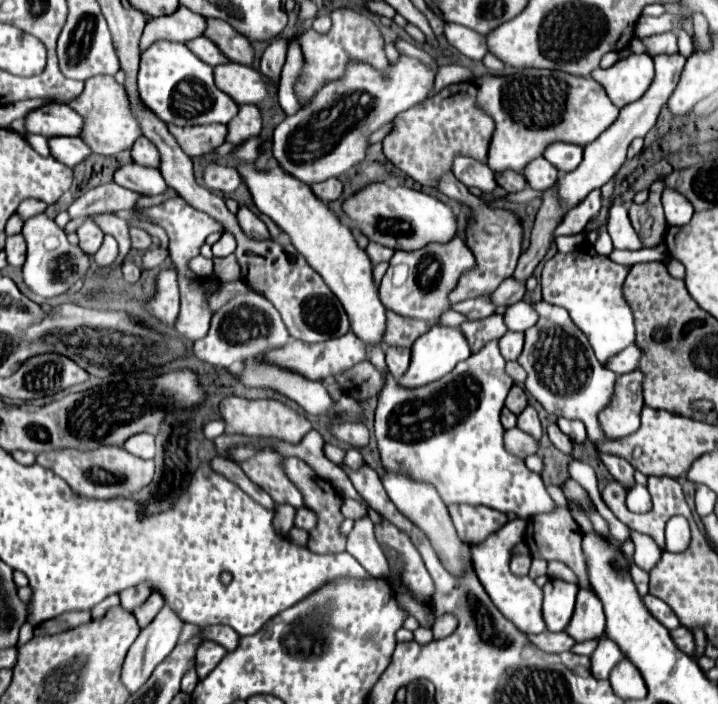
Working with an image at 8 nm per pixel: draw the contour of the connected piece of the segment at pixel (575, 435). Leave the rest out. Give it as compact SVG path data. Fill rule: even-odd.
M558 418L558 428L572 440L572 442L584 442L586 440L586 428L580 420L566 420Z

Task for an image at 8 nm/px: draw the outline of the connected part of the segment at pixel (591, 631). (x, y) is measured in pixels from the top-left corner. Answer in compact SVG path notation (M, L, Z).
M580 590L572 620L564 628L564 632L572 636L576 642L584 642L584 640L596 640L604 632L604 626L606 622L604 622L602 602L594 592Z

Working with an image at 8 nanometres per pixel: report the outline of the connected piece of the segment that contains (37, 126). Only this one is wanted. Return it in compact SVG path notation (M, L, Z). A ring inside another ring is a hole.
M44 104L24 118L26 134L42 134L46 138L52 136L78 136L84 120L68 106L68 104Z

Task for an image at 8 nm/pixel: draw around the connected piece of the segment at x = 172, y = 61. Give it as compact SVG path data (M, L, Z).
M156 42L140 56L138 90L142 102L164 122L174 122L176 118L190 118L188 124L208 124L208 122L230 122L238 104L214 84L212 66L204 64L180 42Z

